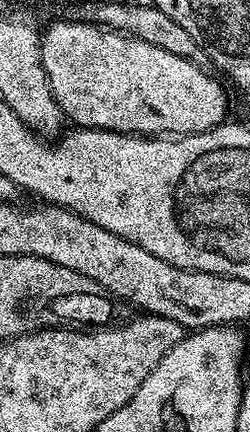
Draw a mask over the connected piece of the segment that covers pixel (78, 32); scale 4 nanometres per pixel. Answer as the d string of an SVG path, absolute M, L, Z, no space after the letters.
M62 19L55 21L41 33L43 66L49 87L68 122L84 129L108 129L114 133L136 135L186 135L203 133L224 124L227 117L227 93L215 77L207 74L202 65L194 65L181 55L172 55L153 43L102 29L84 21Z

